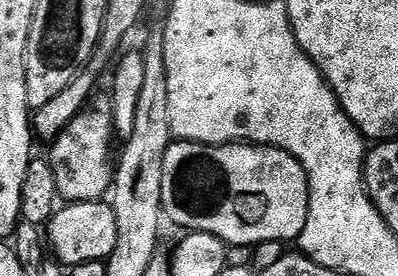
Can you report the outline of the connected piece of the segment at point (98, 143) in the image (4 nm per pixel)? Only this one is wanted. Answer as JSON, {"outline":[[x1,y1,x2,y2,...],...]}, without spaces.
{"outline":[[90,107,79,113,49,146,48,160,56,171,56,185,67,202,103,200,114,184,116,134,113,115,109,108,94,108]]}

